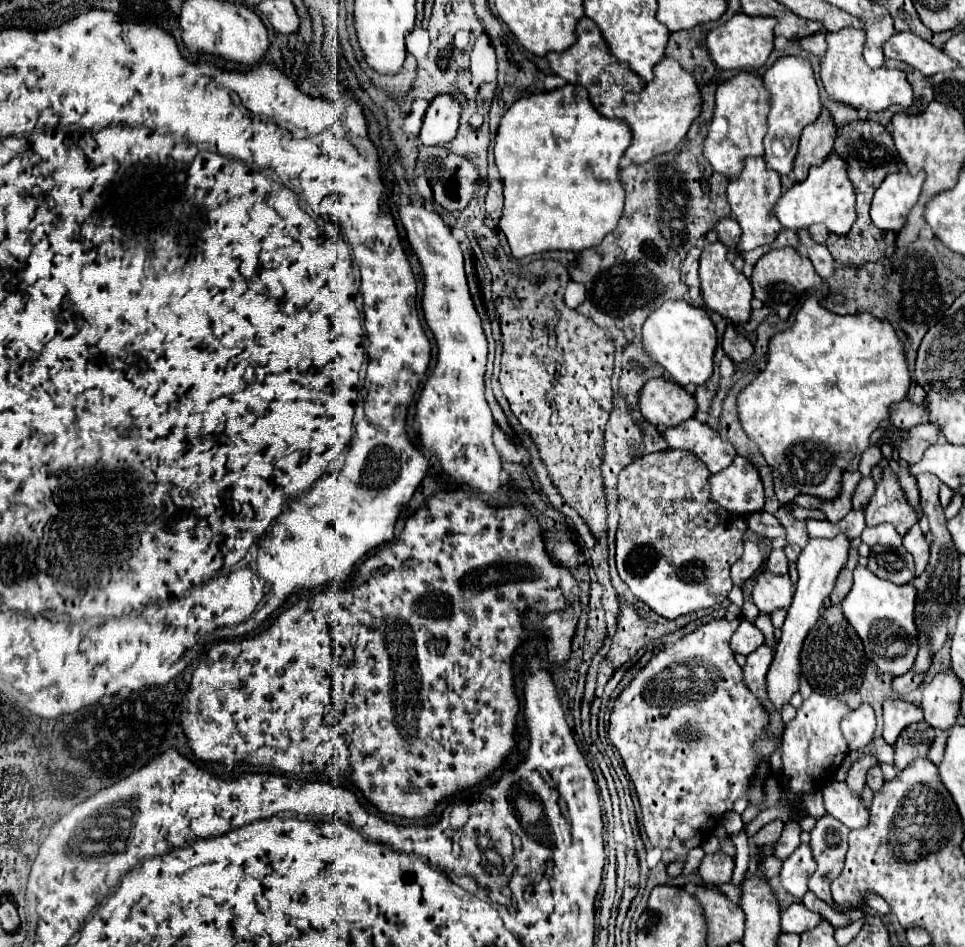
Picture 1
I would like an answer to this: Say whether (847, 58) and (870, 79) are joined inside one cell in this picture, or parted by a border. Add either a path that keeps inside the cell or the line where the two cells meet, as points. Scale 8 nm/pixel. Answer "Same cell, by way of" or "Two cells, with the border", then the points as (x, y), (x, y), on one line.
Same cell, by way of (854, 73)

